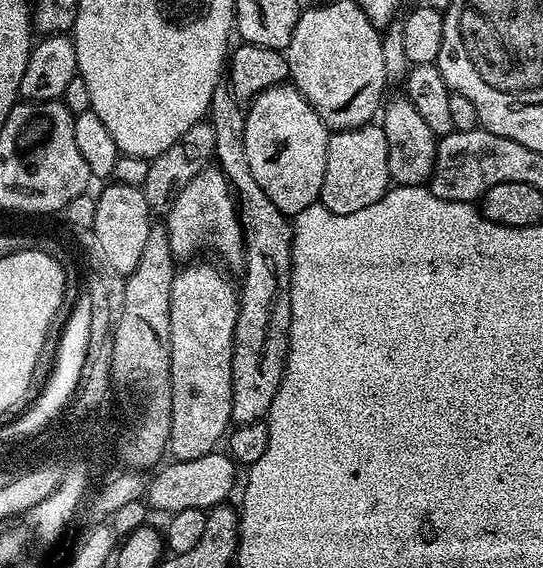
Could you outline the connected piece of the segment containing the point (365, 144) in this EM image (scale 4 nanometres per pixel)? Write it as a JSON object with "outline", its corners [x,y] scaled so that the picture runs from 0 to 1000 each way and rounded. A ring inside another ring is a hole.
{"outline":[[[691,215],[670,224],[610,232],[600,262],[600,312],[593,312],[587,357],[617,379],[659,375],[659,368],[689,361],[689,354],[696,354],[718,333],[716,276],[718,261],[711,257],[707,225]]]}

